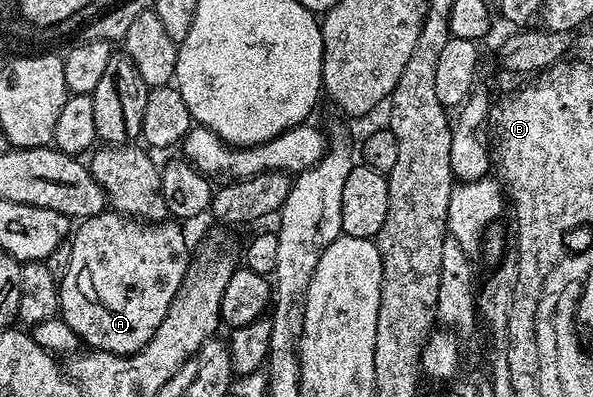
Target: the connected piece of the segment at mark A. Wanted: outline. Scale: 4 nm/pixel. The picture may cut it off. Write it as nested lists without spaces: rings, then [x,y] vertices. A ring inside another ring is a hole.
[[[117,211],[85,218],[79,225],[82,226],[73,230],[66,274],[61,274],[58,287],[61,319],[76,331],[79,342],[90,349],[102,349],[106,353],[140,351],[148,339],[156,335],[156,327],[164,323],[168,307],[172,307],[172,299],[176,299],[176,291],[180,291],[180,283],[184,283],[192,249],[186,246],[183,226],[174,219],[151,223]]]

